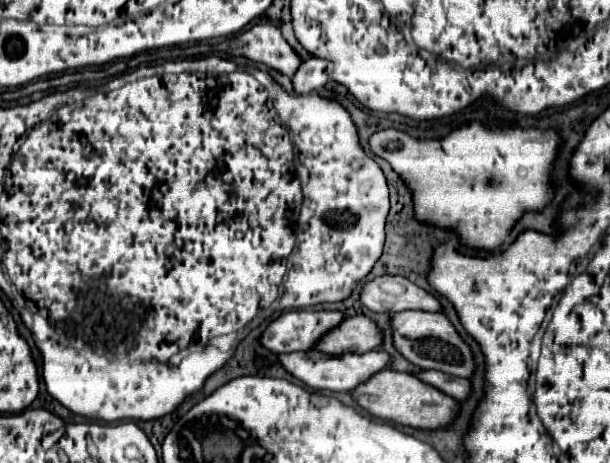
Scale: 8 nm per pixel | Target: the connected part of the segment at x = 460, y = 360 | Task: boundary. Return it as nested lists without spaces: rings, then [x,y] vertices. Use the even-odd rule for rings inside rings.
[[[402,311],[390,317],[394,327],[394,345],[408,361],[420,365],[422,369],[438,369],[456,377],[470,379],[474,375],[476,363],[472,357],[472,349],[458,335],[458,331],[454,329],[454,325],[446,315],[426,313],[426,311]]]

